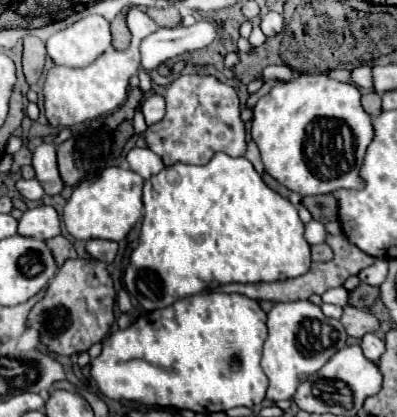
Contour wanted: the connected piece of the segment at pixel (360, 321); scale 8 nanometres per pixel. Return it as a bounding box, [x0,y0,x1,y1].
[341,307,379,339]

